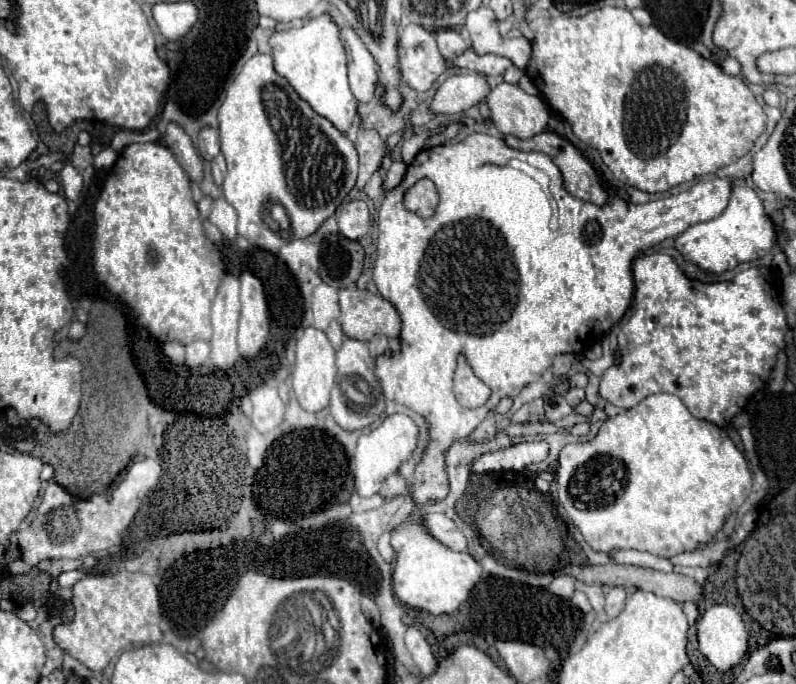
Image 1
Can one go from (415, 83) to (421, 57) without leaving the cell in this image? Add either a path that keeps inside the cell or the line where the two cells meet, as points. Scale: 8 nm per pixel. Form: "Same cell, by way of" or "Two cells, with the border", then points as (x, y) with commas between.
Same cell, by way of (421, 70)

